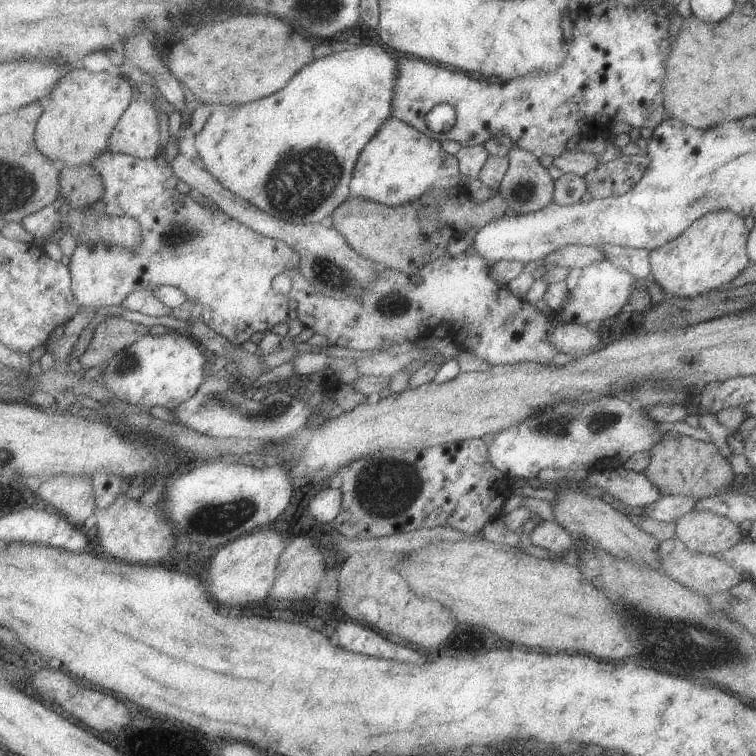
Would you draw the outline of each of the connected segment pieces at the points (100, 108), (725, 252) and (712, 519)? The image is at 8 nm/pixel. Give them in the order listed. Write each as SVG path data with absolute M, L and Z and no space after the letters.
M85 69L69 72L65 76L65 80L62 77L57 82L57 88L51 92L51 96L41 100L44 112L36 128L37 148L41 152L45 152L45 156L48 156L51 160L60 160L64 166L90 164L99 154L109 150L111 132L115 130L119 120L121 120L121 117L132 103L133 94L135 94L134 84L112 69L101 72Z
M729 210L709 212L694 220L679 236L665 244L649 251L651 280L670 299L670 297L694 297L700 293L710 291L718 286L727 284L741 272L749 258L746 252L746 242L749 231L743 223L743 218Z
M707 510L686 512L675 522L674 537L691 552L715 555L725 552L745 536L726 516Z

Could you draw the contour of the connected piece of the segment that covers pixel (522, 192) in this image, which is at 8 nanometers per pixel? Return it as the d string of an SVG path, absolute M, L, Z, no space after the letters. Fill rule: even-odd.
M517 144L513 146L513 150L509 152L508 157L511 162L509 172L502 180L498 193L501 193L507 200L509 209L514 211L515 214L526 215L549 206L554 201L556 180L551 178L549 170L543 167L539 158L532 152L517 146Z

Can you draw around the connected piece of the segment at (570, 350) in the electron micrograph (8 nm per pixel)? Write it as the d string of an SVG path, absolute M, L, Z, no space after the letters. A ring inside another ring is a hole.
M575 323L555 326L549 334L554 348L561 352L579 357L593 349L599 343L597 332L591 332L591 326Z

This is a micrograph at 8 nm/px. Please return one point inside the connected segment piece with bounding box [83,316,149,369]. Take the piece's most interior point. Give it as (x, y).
(112, 335)

